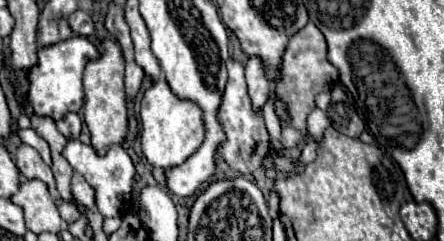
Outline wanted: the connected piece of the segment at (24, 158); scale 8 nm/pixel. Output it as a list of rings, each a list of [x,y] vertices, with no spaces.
[[[26,144],[18,146],[18,150],[16,150],[16,166],[18,166],[18,170],[22,172],[24,178],[38,178],[38,180],[48,184],[50,192],[56,192],[56,182],[54,182],[50,166],[42,160],[38,150],[34,150],[32,146],[26,146]]]

